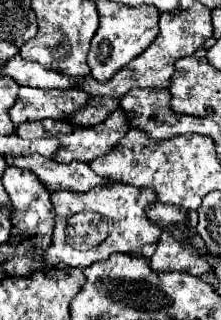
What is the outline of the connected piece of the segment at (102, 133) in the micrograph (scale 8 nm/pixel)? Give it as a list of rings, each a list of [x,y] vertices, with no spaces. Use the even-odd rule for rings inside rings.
[[[117,109],[113,111],[105,121],[101,121],[97,127],[73,127],[71,123],[65,123],[63,119],[61,121],[55,121],[55,119],[41,119],[37,123],[21,123],[21,127],[17,127],[17,135],[23,137],[23,139],[39,139],[39,137],[57,137],[61,141],[59,149],[57,149],[57,155],[55,155],[55,161],[59,163],[71,163],[71,161],[85,161],[89,163],[91,159],[95,157],[101,157],[105,153],[109,153],[117,141],[129,131],[129,119],[125,119],[125,111]]]

